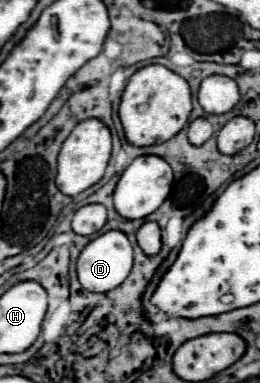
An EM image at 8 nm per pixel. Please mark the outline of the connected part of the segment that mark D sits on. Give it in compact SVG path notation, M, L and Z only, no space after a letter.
M107 231L103 235L95 237L93 241L89 241L85 245L85 249L81 251L81 255L77 259L77 277L79 277L79 283L87 291L105 293L105 291L119 287L125 281L125 277L131 271L131 265L133 265L133 247L131 247L127 235L123 231Z

